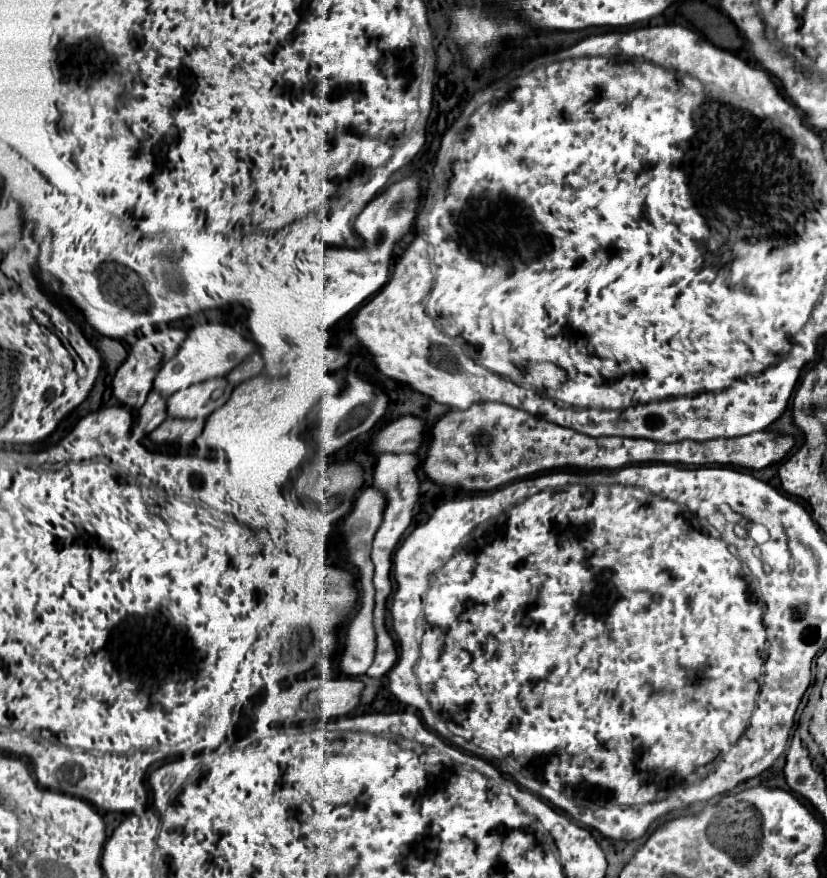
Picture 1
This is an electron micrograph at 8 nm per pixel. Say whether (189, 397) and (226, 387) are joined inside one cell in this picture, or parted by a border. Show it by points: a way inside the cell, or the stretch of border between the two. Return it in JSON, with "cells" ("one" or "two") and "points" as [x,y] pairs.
{"cells":"one","points":[[209,386]]}

